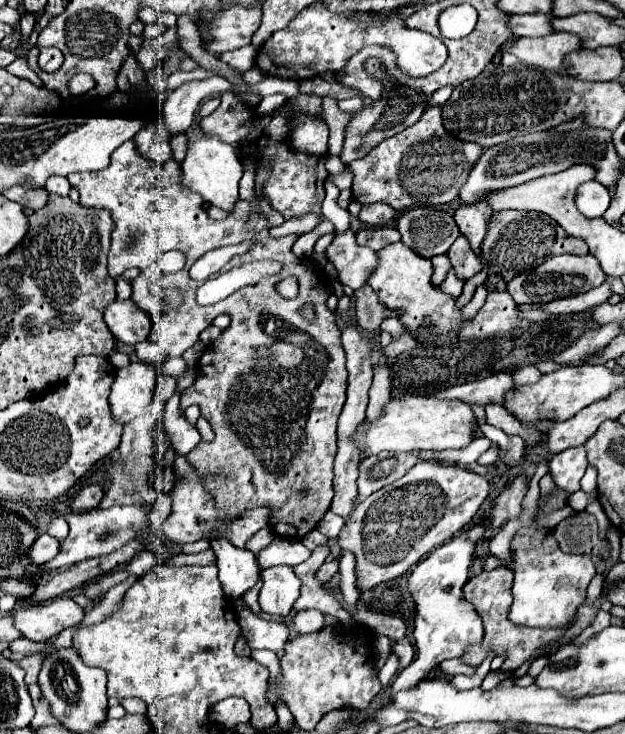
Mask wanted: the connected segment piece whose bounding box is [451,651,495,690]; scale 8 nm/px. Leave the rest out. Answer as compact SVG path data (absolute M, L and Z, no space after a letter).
M489 652L489 655L482 664L478 666L473 676L456 675L452 678L451 684L458 690L468 690L481 686L485 676L491 671L490 664L494 658L494 652Z

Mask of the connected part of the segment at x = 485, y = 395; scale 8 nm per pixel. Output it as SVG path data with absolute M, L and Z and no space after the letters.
M501 372L501 374L493 374L487 376L483 380L475 380L469 384L461 384L461 386L453 386L447 388L443 392L437 392L437 398L451 398L451 400L463 400L463 402L471 402L471 404L505 404L505 396L507 392L515 388L515 382L511 378L511 374Z

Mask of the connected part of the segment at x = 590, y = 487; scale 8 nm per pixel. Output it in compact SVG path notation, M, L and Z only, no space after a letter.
M587 468L587 472L585 472L585 476L583 476L583 480L581 480L581 490L585 492L585 494L595 494L597 492L597 472L595 472L595 468Z

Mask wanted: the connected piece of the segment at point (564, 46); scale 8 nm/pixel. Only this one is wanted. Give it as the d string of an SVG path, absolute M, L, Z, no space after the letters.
M553 32L543 38L511 38L503 52L515 54L523 64L559 72L565 68L565 56L583 48L581 38L569 32Z

